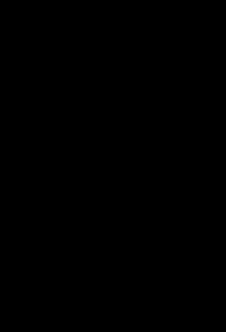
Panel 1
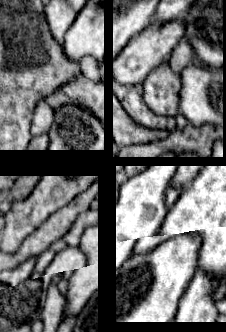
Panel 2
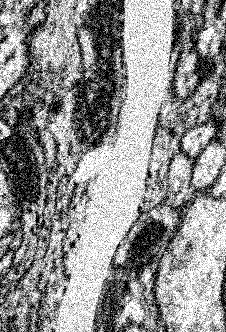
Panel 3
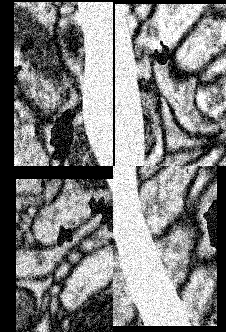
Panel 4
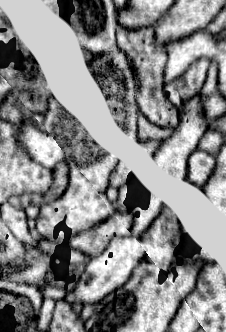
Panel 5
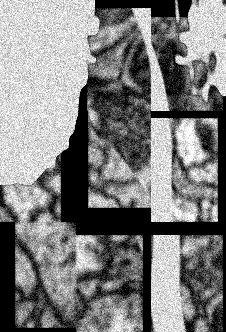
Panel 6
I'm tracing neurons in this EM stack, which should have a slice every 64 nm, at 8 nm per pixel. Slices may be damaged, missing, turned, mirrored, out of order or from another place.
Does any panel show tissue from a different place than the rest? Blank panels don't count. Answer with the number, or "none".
3

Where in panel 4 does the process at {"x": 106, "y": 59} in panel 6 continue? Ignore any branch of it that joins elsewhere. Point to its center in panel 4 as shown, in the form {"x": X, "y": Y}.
{"x": 180, "y": 91}

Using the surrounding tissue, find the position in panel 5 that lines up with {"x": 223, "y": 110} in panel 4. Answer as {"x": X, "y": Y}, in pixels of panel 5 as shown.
{"x": 192, "y": 98}

